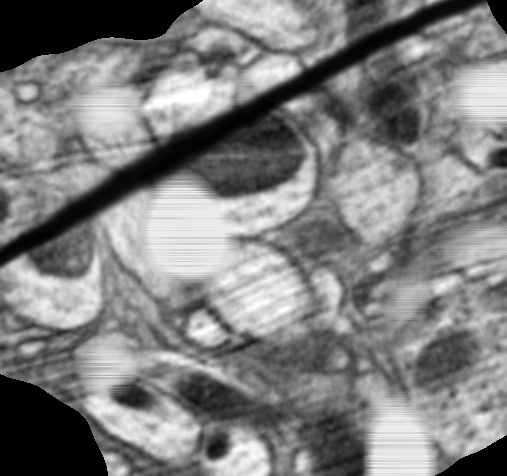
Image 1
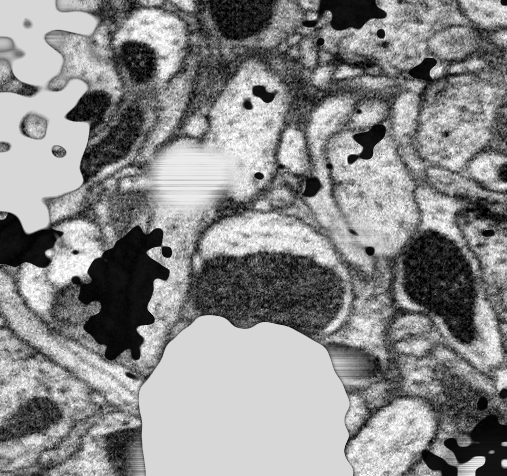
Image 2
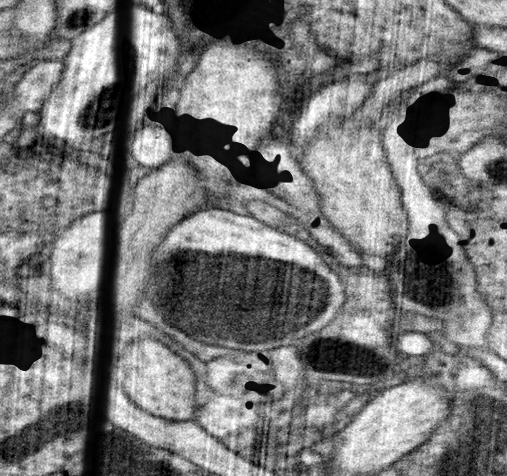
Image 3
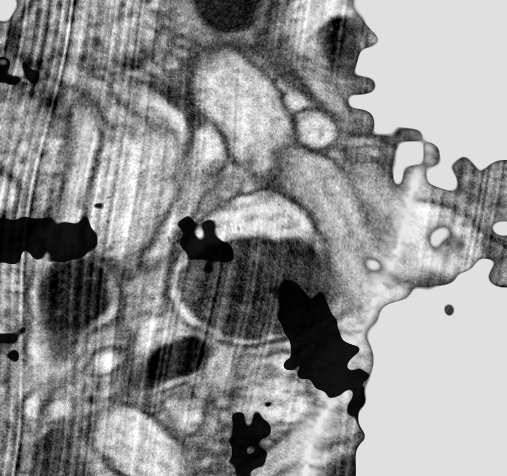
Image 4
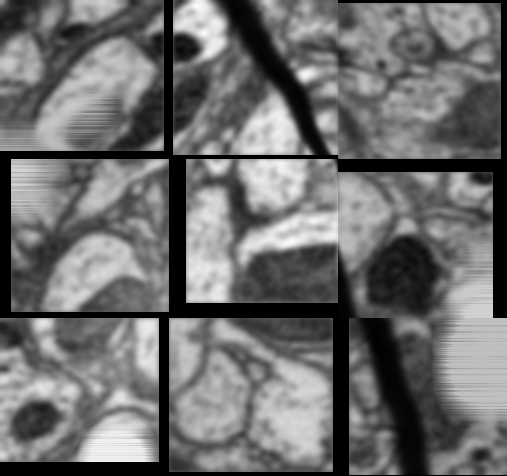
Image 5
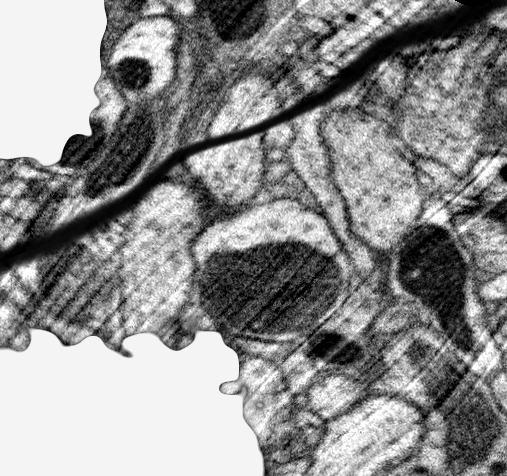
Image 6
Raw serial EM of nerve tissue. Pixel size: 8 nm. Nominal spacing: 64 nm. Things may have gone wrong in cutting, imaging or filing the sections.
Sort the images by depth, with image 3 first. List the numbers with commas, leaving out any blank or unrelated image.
3, 4, 2, 6, 5, 1

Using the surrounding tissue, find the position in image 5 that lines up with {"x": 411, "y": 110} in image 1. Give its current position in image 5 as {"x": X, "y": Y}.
{"x": 418, "y": 258}

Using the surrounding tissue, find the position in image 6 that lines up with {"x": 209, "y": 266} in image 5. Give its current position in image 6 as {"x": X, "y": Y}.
{"x": 168, "y": 262}

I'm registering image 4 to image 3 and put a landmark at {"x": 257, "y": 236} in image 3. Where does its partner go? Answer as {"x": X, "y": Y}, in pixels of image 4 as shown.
{"x": 238, "y": 216}

